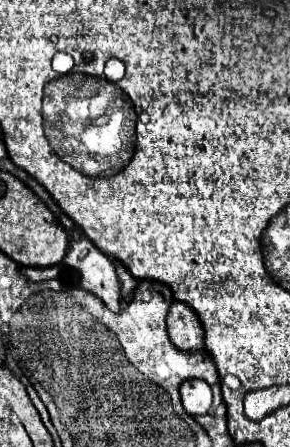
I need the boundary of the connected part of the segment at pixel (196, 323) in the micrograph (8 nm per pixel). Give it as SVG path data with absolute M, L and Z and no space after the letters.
M174 301L168 311L168 335L180 351L204 349L204 327L192 309L180 301Z

